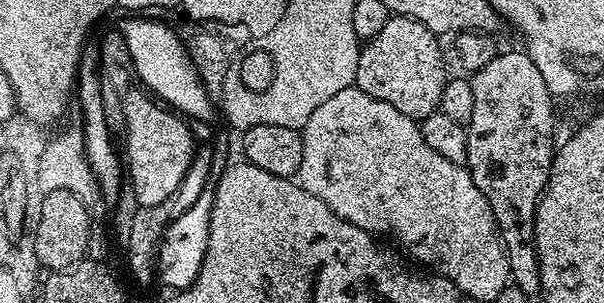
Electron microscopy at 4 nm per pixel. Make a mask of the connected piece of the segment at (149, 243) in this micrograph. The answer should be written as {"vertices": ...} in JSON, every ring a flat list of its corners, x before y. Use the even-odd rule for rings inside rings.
{"vertices":[[198,148,194,152,193,161,187,167,187,175,183,175,183,183,179,183,175,195,167,195,167,199,163,199,163,203,142,205,135,211,135,220,131,222,131,239,123,242,123,249,125,249,126,255,129,256,129,269,133,272,133,277,139,284,145,285,149,280,154,280,158,249,164,242,165,232,199,197,200,191,203,190,204,184,207,183,211,161,211,148]]}

